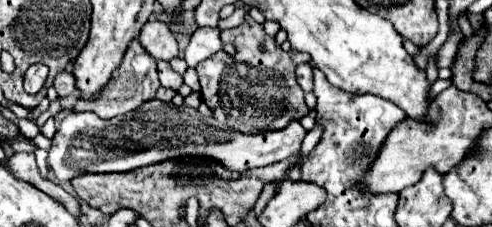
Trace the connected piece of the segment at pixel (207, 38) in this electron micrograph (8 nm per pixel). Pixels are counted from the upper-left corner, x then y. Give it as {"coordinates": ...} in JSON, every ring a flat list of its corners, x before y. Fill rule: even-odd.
{"coordinates":[[200,27,190,37,190,45,184,51,184,59,186,59,188,67,194,67,200,61,208,59,212,53,222,49,229,55,233,55,235,52,232,44,224,44,220,41,220,29,218,27]]}

